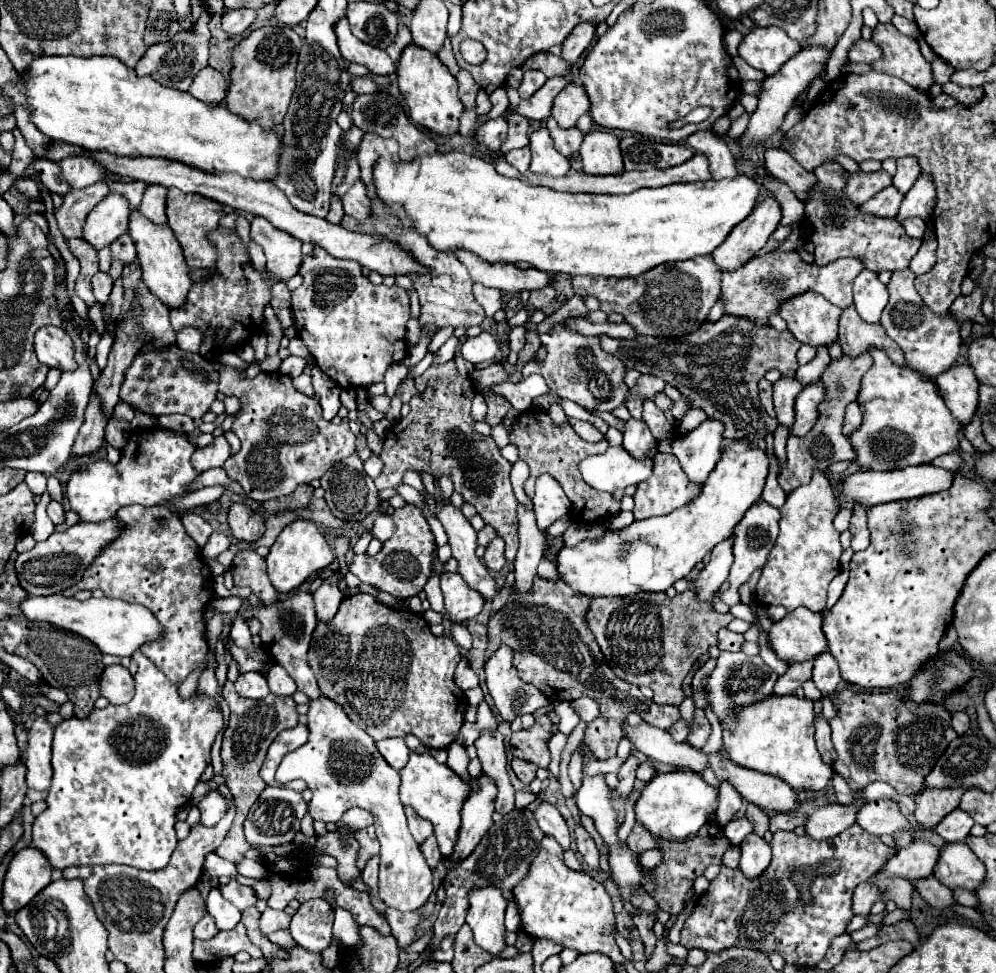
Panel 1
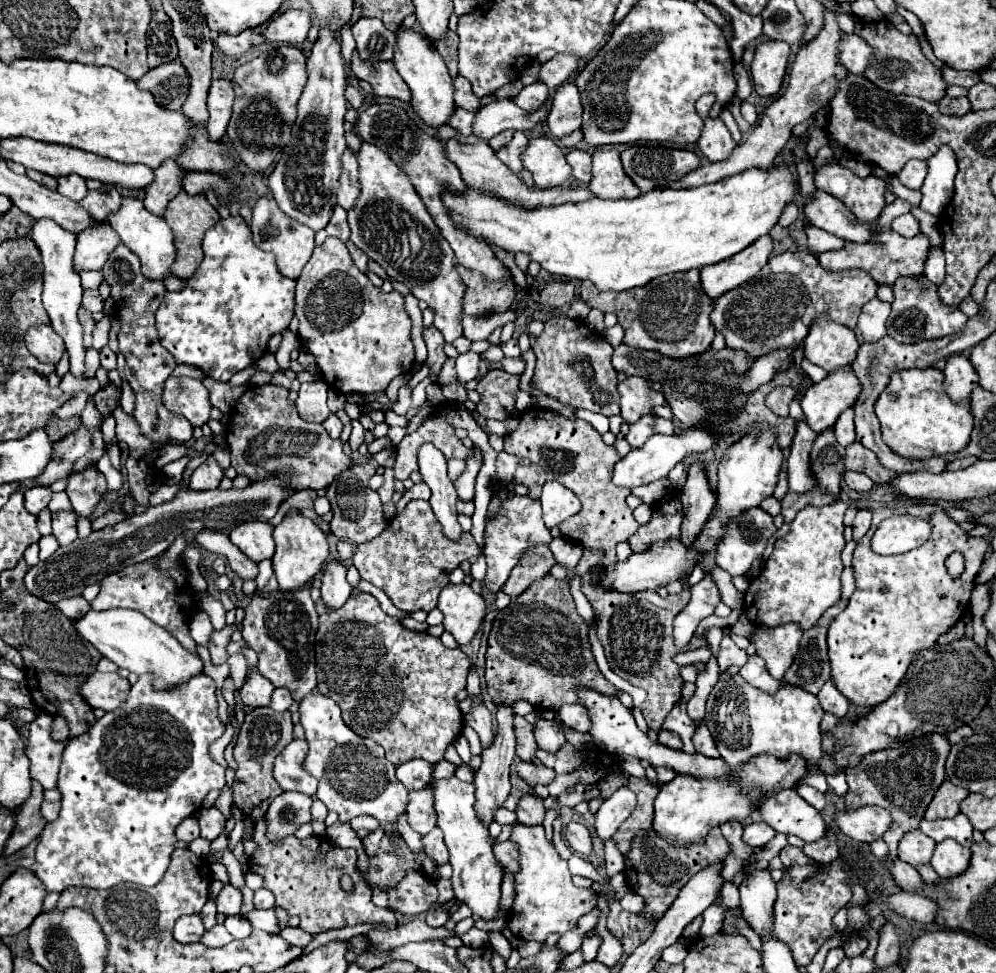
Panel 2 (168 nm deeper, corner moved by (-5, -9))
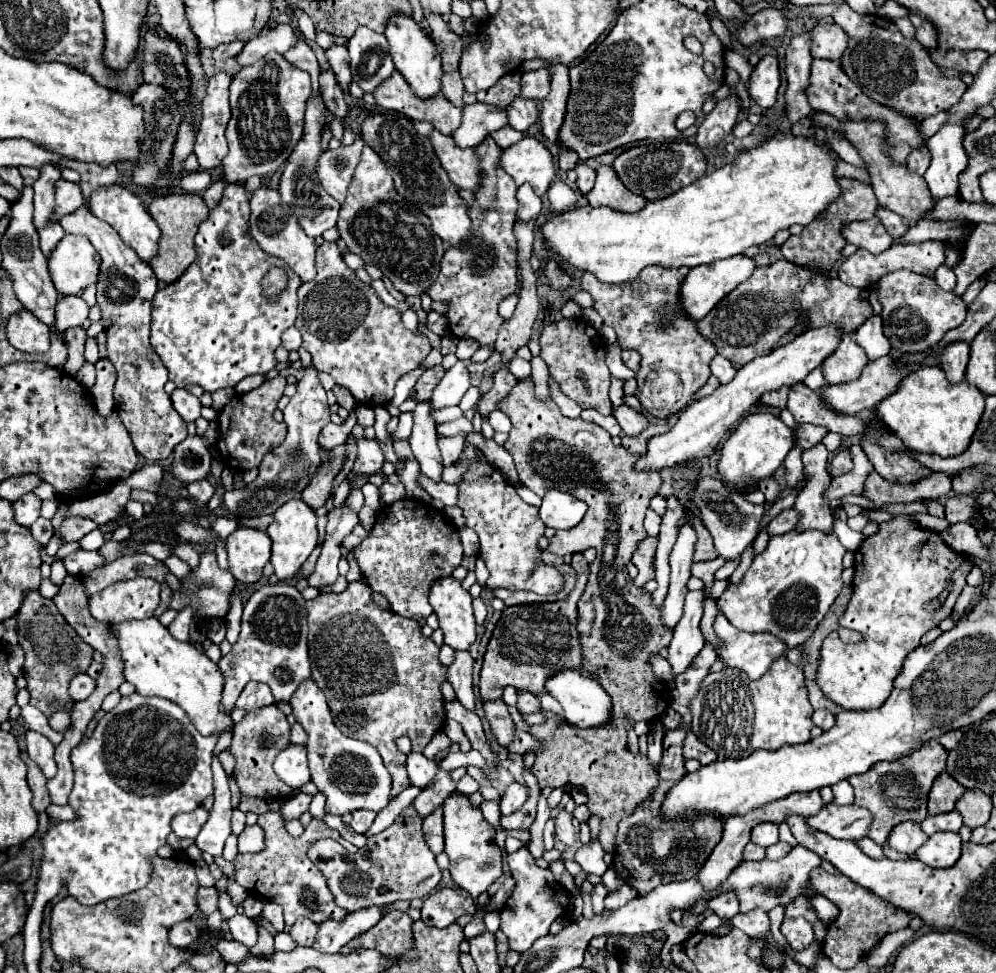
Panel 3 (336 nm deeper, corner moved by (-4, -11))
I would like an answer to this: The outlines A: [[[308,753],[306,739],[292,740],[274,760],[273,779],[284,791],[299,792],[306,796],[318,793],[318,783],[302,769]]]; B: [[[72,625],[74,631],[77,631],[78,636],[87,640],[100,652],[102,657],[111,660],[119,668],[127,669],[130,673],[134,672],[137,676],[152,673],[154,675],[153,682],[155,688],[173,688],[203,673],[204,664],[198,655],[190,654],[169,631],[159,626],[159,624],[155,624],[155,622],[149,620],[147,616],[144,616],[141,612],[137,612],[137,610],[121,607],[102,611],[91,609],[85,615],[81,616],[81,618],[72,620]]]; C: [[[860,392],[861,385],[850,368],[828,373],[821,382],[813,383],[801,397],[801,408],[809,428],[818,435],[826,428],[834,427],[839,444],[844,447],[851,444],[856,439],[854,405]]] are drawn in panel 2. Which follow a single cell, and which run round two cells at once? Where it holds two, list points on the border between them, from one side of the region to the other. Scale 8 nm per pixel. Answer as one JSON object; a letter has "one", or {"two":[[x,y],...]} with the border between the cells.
{"A":"one","B":"one","C":{"two":[[853,406],[849,405],[836,418],[834,426]]}}

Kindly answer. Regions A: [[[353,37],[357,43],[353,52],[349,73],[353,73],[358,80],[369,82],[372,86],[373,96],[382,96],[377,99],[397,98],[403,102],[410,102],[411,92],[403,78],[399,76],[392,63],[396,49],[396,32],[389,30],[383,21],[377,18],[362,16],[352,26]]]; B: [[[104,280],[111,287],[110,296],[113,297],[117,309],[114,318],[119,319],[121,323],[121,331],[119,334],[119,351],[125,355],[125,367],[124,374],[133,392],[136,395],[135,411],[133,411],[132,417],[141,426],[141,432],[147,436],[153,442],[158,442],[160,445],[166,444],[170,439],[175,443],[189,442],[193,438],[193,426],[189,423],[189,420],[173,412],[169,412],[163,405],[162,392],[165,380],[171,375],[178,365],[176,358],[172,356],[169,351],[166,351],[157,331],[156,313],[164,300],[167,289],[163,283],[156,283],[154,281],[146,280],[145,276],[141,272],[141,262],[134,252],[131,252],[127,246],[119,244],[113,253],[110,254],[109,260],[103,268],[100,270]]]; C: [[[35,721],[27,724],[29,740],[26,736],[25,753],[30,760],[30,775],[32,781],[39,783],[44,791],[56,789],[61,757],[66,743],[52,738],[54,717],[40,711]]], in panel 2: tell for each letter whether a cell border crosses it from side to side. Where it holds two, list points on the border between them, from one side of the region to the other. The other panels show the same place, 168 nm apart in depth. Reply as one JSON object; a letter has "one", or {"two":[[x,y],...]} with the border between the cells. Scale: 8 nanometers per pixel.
{"A":{"two":[[357,49],[357,53],[362,59],[391,61]]},"B":"one","C":"one"}

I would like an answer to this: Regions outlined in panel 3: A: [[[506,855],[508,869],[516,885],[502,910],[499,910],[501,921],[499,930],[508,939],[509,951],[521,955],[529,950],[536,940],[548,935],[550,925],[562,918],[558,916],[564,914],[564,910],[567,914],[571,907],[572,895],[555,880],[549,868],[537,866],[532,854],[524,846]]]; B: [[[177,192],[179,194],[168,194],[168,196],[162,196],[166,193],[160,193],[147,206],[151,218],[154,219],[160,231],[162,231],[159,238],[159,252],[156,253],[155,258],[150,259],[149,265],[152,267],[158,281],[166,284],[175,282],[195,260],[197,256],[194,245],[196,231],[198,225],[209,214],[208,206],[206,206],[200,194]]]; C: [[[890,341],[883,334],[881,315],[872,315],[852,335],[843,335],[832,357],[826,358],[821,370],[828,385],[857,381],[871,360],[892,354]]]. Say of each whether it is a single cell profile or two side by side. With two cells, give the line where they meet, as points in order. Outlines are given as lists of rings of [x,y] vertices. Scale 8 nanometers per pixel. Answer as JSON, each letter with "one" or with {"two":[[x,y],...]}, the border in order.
{"A":"one","B":"one","C":{"two":[[852,335],[861,348],[869,360]]}}

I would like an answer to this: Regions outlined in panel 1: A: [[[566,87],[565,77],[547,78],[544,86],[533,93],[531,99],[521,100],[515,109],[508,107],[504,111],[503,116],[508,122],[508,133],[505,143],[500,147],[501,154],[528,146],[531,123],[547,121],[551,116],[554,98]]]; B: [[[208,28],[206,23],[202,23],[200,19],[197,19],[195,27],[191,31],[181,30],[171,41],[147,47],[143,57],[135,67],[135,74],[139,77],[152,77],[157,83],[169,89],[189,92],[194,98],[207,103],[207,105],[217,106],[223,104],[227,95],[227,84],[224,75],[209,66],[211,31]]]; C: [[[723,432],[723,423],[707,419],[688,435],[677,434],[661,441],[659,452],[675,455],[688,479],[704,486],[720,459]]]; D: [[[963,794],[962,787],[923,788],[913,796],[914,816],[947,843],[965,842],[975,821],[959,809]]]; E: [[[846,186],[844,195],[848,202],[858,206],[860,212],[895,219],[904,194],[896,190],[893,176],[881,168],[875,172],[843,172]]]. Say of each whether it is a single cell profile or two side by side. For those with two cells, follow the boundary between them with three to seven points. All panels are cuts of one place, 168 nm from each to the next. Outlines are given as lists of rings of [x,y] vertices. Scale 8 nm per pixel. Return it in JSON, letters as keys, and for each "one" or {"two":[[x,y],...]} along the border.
{"A":{"two":[[505,118],[508,114],[516,113],[521,114],[532,122]]},"B":{"two":[[209,66],[205,66],[195,75],[187,88],[188,91]]},"C":"one","D":{"two":[[958,808],[956,807],[948,812],[931,829]]},"E":{"two":[[893,184],[885,186],[858,206]]}}

